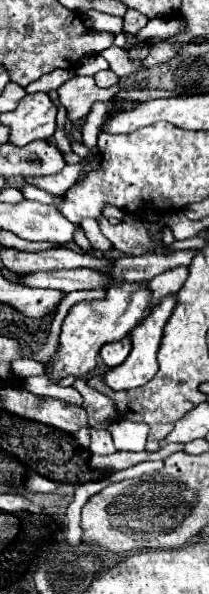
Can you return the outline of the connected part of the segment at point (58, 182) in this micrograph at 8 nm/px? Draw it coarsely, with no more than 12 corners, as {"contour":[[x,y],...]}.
{"contour":[[97,155],[79,164],[67,164],[59,174],[25,176],[51,194],[65,194],[77,180],[83,166]]}

